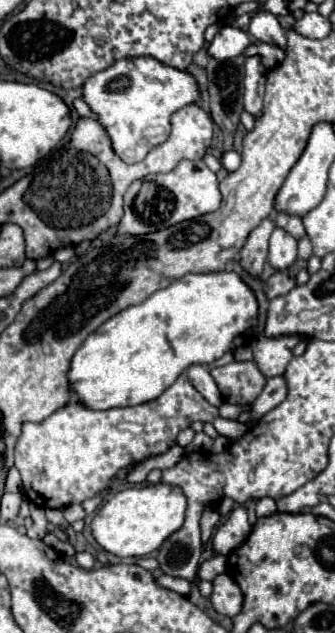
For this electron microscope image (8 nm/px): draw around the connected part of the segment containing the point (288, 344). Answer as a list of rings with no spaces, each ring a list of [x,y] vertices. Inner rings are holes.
[[[259,335],[251,347],[255,355],[255,363],[259,371],[269,379],[275,375],[283,375],[289,359],[293,357],[291,349],[297,345],[299,335],[283,335],[283,337],[265,337]]]

